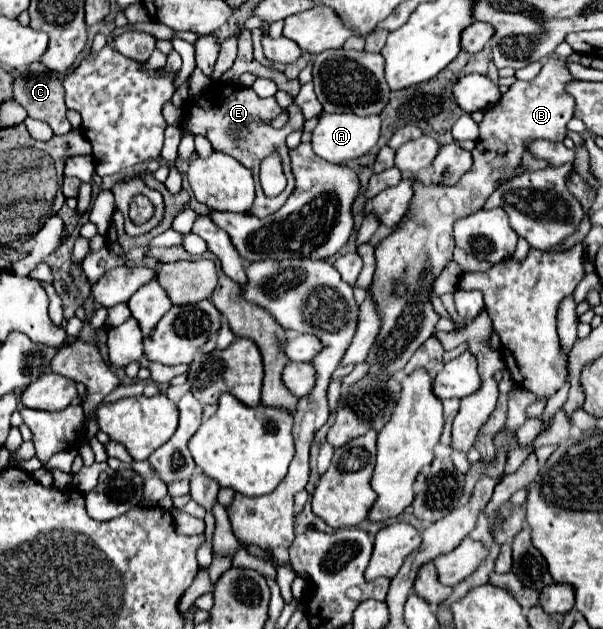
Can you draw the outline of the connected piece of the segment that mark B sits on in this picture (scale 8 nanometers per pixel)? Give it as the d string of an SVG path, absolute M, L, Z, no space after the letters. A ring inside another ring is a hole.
M549 58L539 76L535 80L523 82L517 80L499 102L485 110L483 122L479 124L479 138L471 152L473 166L471 170L455 184L455 186L425 186L421 182L415 184L415 198L411 202L411 212L407 218L375 248L377 270L373 278L373 296L377 302L377 310L383 318L381 332L367 356L371 364L369 374L393 374L403 370L413 352L435 332L435 324L439 320L433 310L429 296L431 284L435 276L441 272L447 260L453 256L453 222L463 218L465 214L477 212L489 194L495 190L497 182L509 174L521 160L523 152L527 152L527 144L531 140L551 140L561 142L567 132L567 122L573 118L573 98L565 92L567 80L571 80L571 72L567 70L563 60ZM403 280L407 286L405 296L395 296L393 282Z

